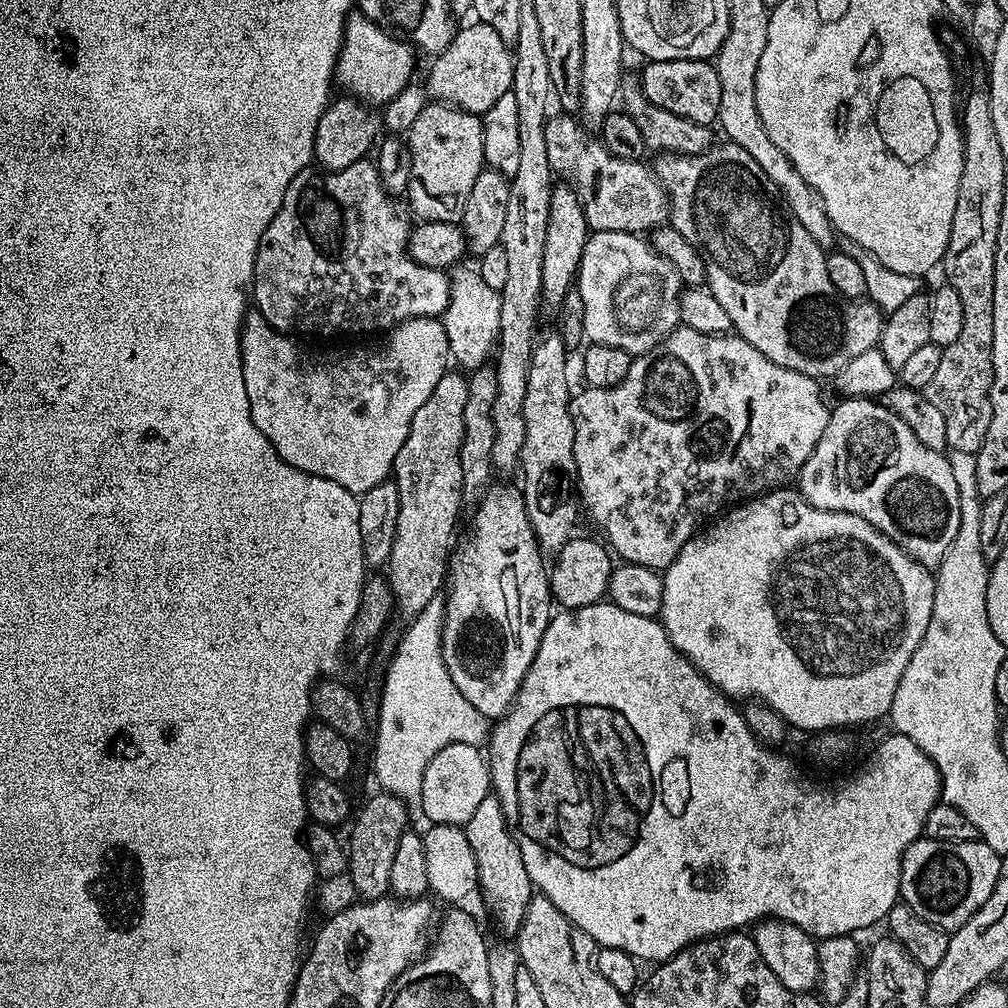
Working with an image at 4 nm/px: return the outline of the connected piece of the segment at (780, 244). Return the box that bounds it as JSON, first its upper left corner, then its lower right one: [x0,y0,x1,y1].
[654,142,885,378]

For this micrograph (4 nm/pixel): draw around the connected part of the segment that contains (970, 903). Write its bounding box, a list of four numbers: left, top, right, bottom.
[900,835,1001,934]

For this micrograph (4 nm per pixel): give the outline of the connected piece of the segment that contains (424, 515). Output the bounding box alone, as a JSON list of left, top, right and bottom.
[386,370,469,622]

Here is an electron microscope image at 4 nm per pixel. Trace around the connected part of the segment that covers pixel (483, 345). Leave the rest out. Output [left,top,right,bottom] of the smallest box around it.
[442,265,501,372]

